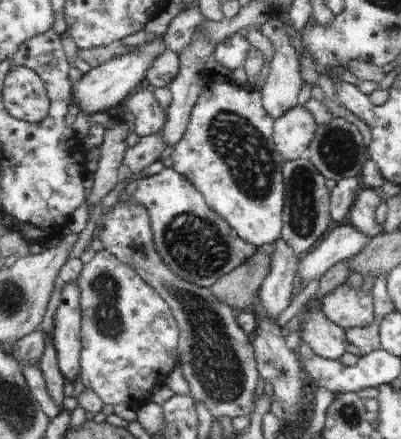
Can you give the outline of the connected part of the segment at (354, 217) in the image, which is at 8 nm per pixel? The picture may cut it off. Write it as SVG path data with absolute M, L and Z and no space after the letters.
M363 187L355 194L355 200L353 205L349 208L349 220L350 224L353 224L357 230L361 230L361 234L365 236L374 237L381 234L382 224L377 224L373 214L375 214L375 208L383 201L382 195L379 191L373 189L367 189Z

